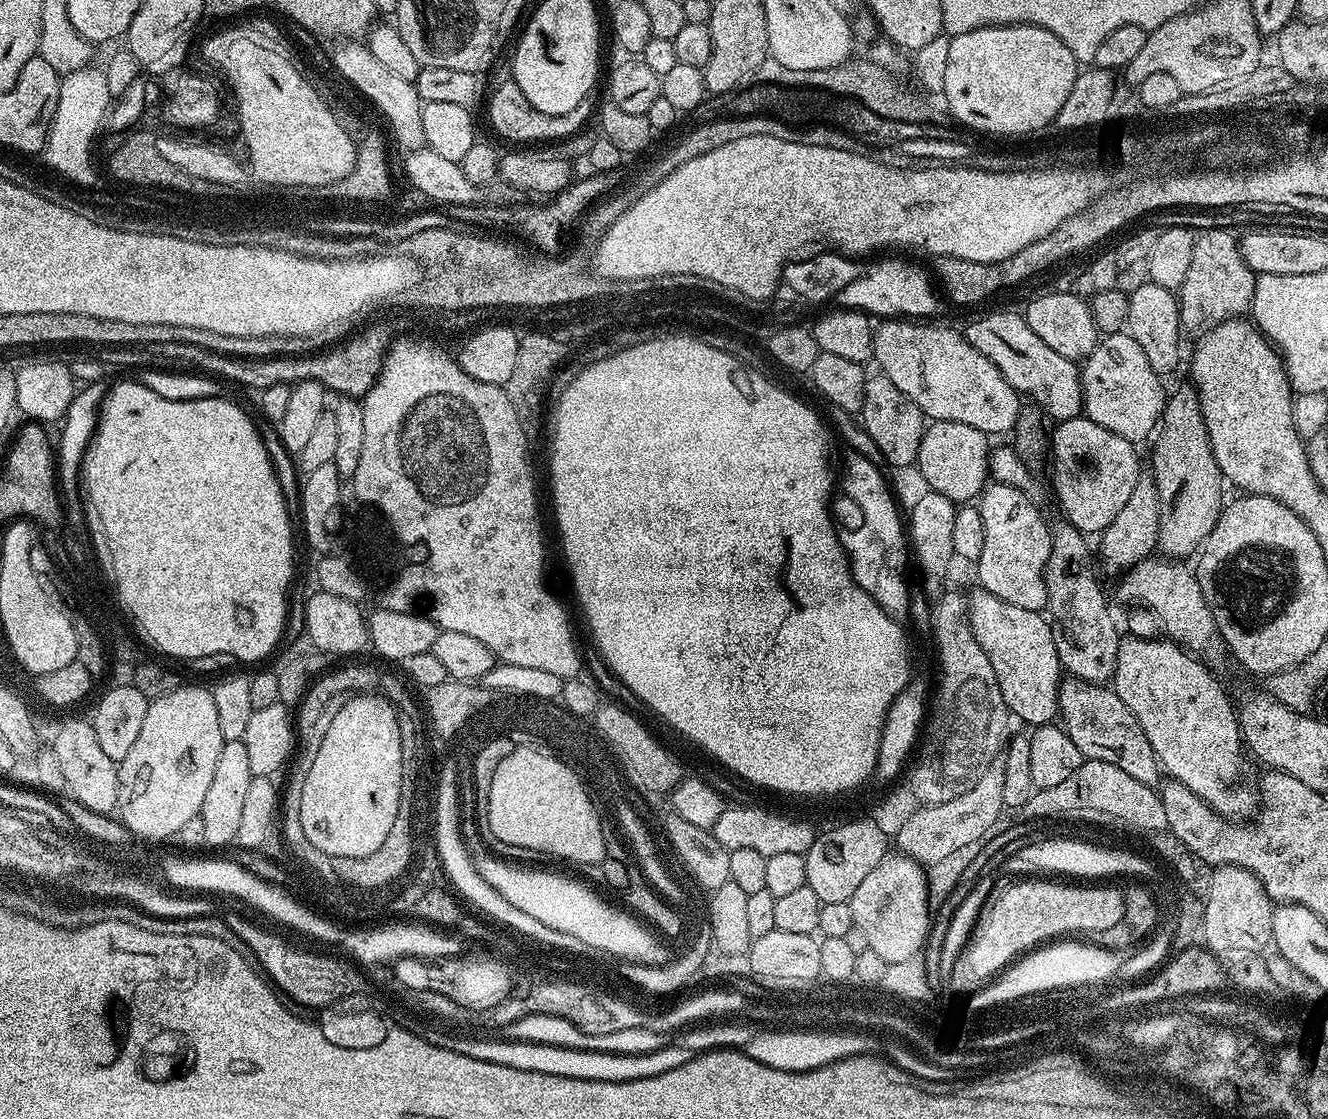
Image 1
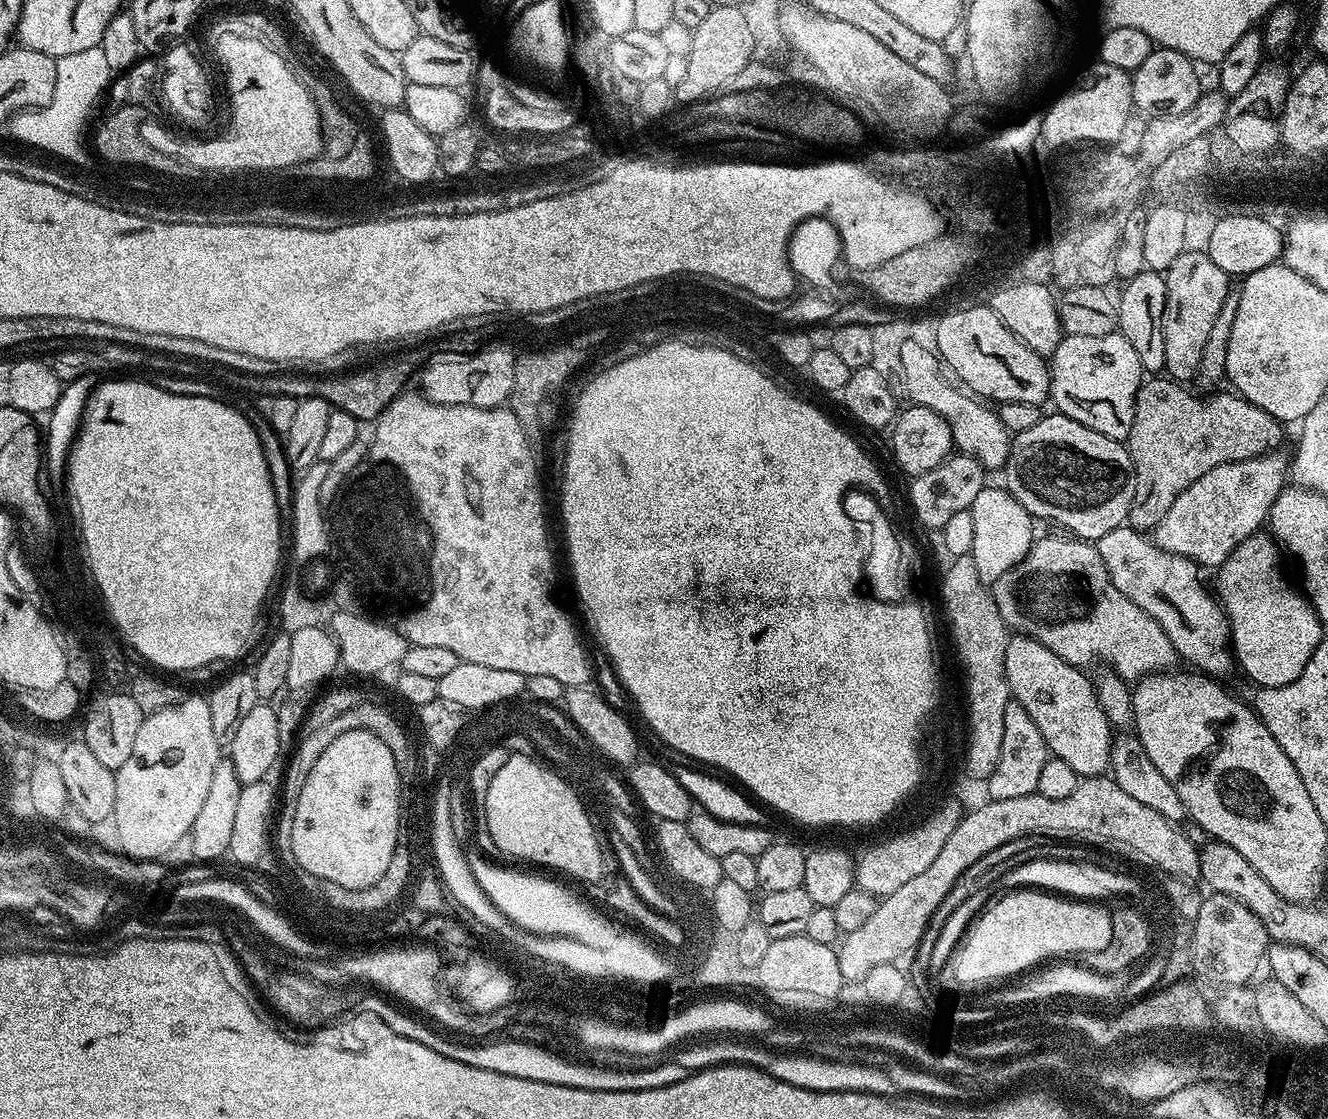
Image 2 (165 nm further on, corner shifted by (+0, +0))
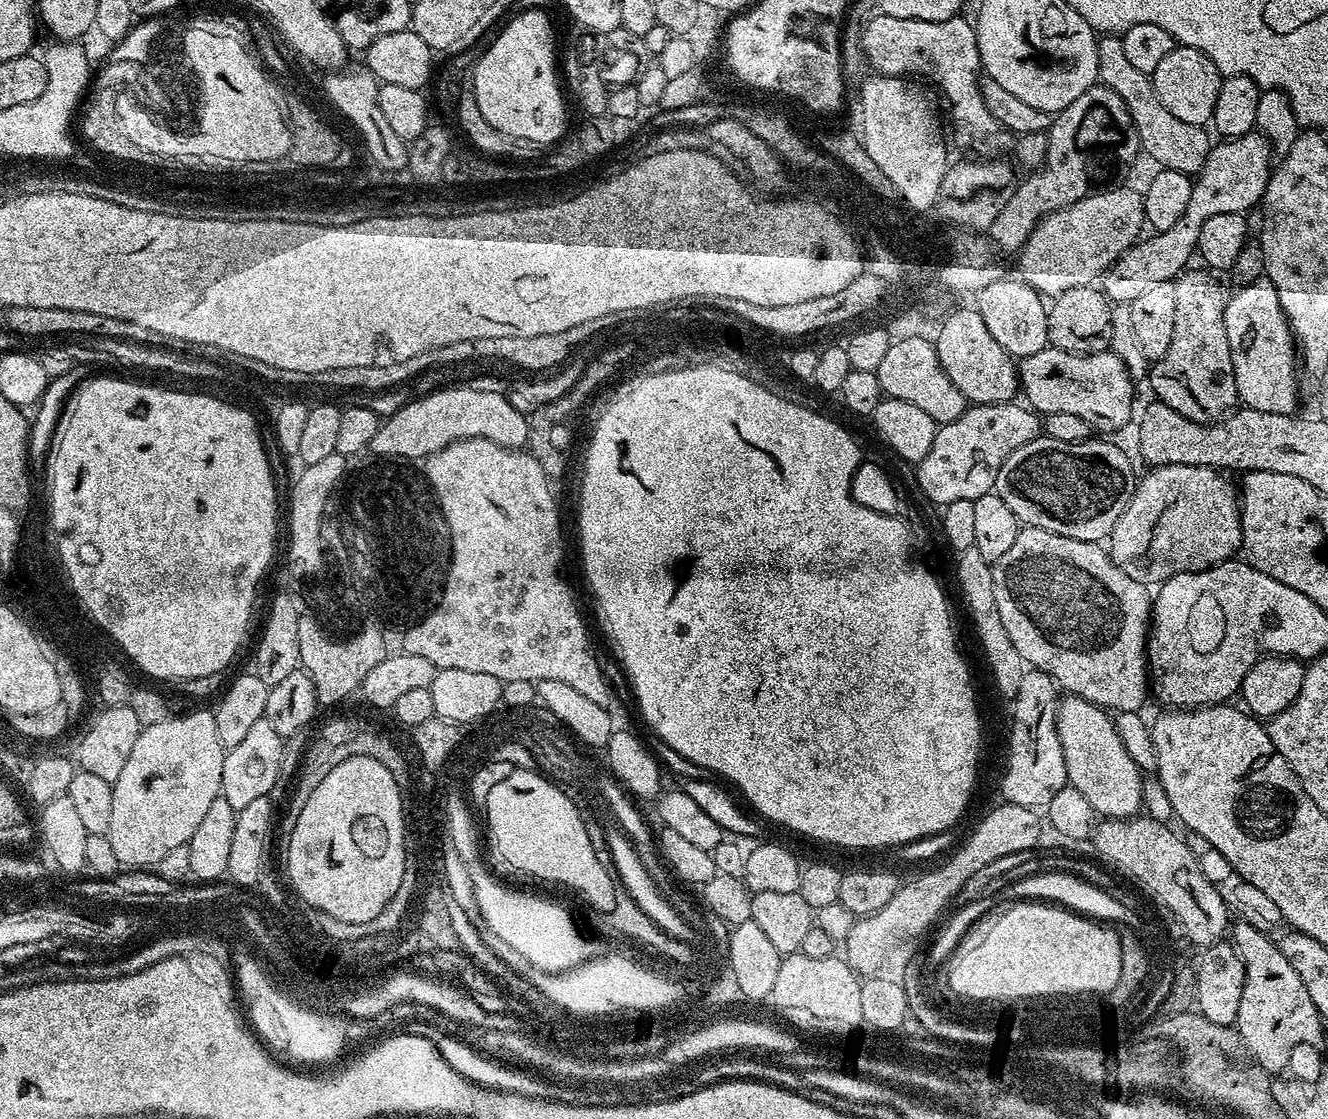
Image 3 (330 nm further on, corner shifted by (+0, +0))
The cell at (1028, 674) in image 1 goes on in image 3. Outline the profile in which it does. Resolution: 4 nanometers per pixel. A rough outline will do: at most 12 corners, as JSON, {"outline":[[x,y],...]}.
{"outline":[[1065,695],[1069,785],[1104,818],[1137,815],[1142,773],[1099,704]]}

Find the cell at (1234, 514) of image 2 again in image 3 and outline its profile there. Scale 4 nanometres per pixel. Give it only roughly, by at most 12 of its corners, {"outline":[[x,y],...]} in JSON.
{"outline":[[1207,464],[1143,473],[1106,551],[1134,582],[1241,551],[1240,497]]}

